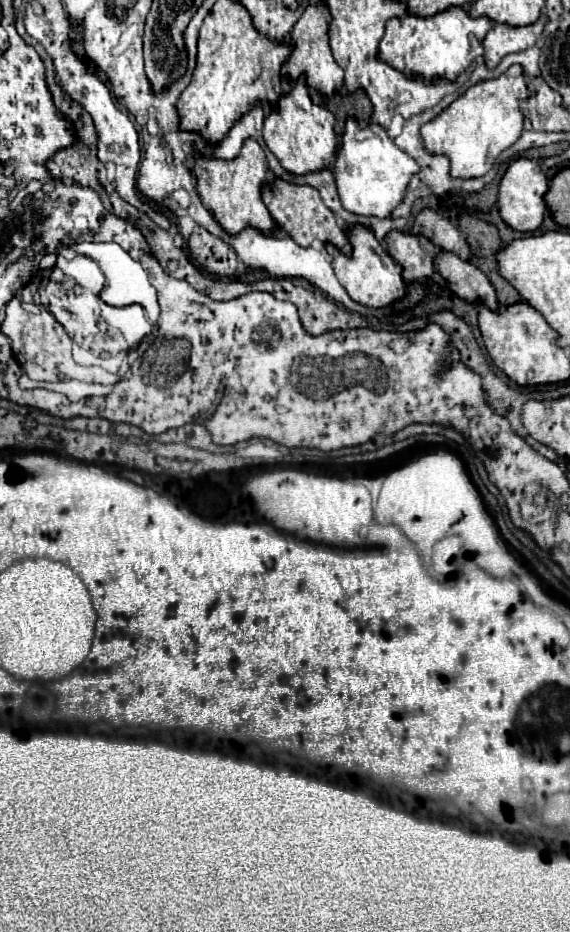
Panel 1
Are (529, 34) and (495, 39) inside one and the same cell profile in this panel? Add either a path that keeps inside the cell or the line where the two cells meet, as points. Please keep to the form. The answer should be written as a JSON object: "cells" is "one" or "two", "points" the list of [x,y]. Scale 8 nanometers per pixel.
{"cells":"one","points":[[501,48]]}

